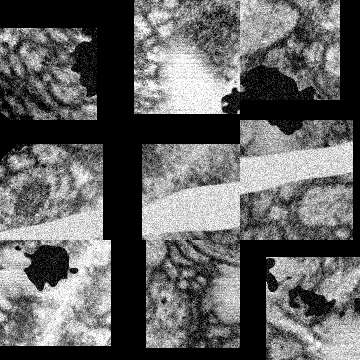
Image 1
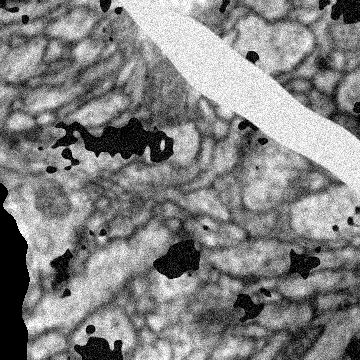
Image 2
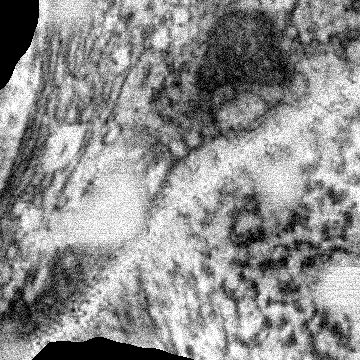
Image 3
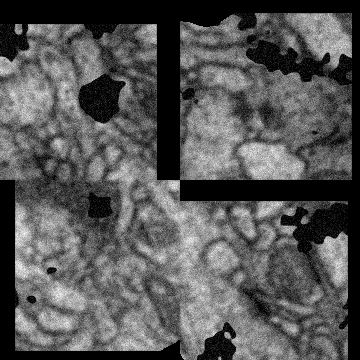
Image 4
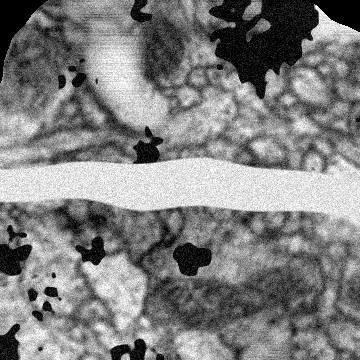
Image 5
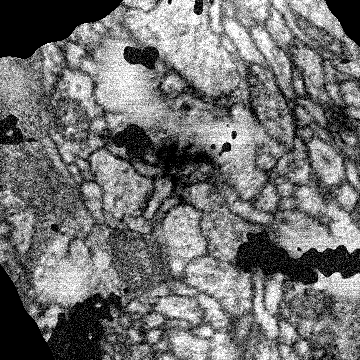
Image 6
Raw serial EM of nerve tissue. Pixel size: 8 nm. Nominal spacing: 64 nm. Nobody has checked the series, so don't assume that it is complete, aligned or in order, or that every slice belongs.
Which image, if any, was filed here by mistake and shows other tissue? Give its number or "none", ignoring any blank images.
3

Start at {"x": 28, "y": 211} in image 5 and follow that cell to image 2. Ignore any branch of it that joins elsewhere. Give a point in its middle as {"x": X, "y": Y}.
{"x": 353, "y": 93}

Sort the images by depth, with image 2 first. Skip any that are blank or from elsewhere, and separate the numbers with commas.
2, 6, 1, 4, 5

